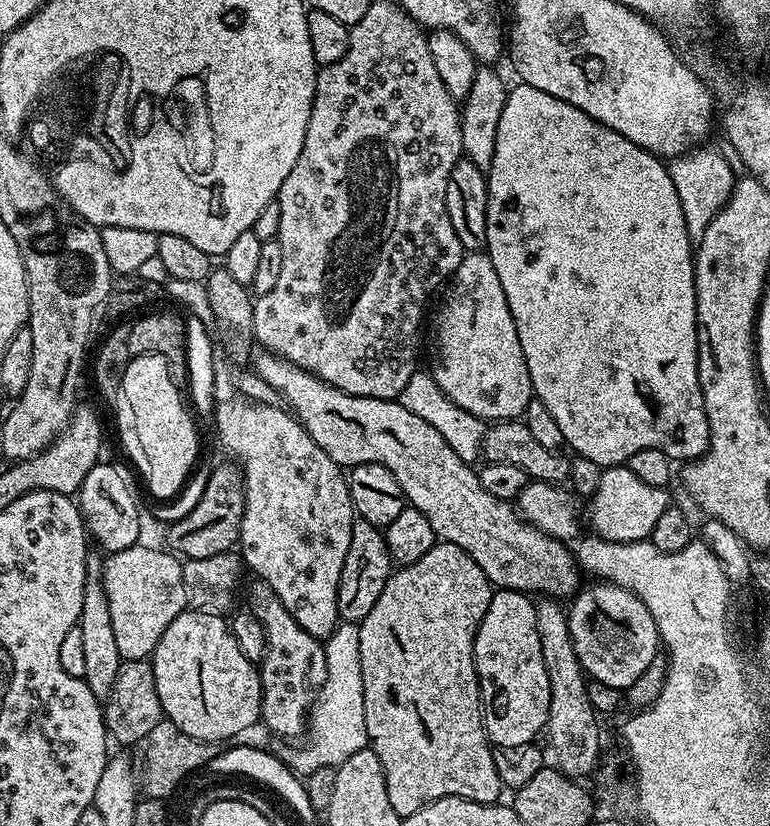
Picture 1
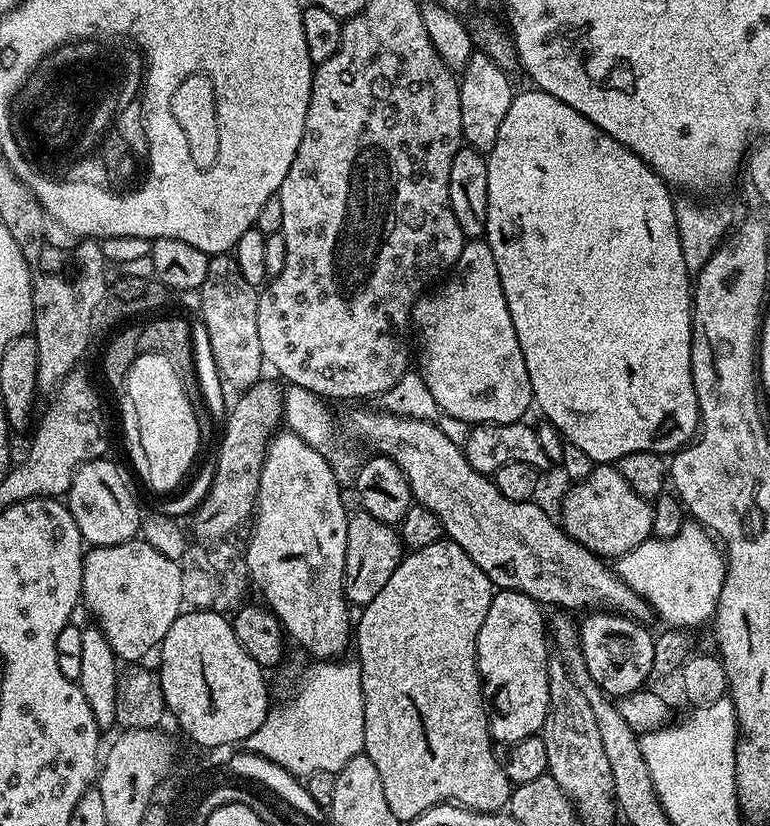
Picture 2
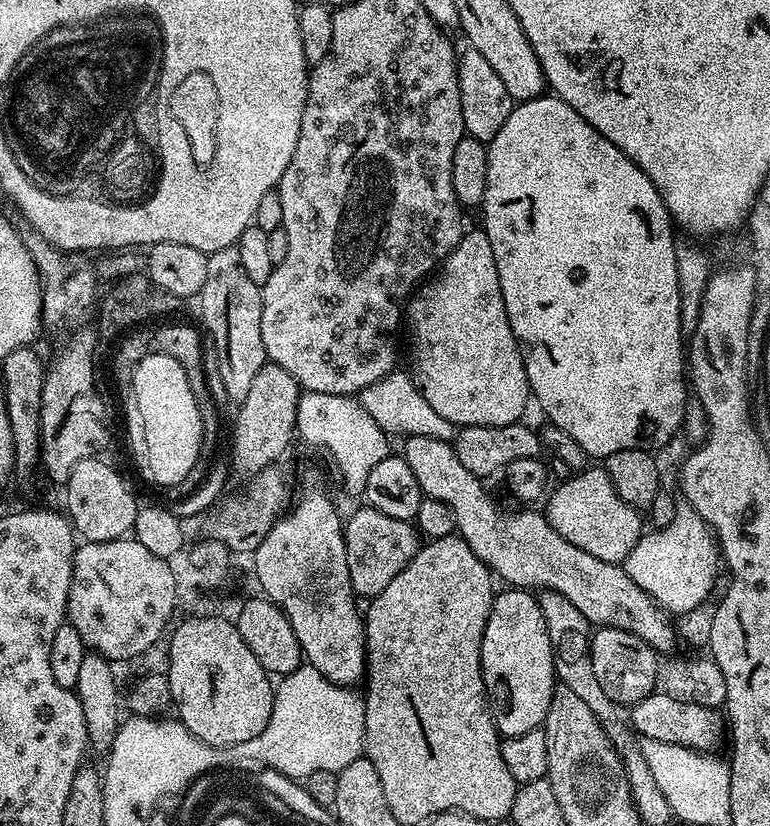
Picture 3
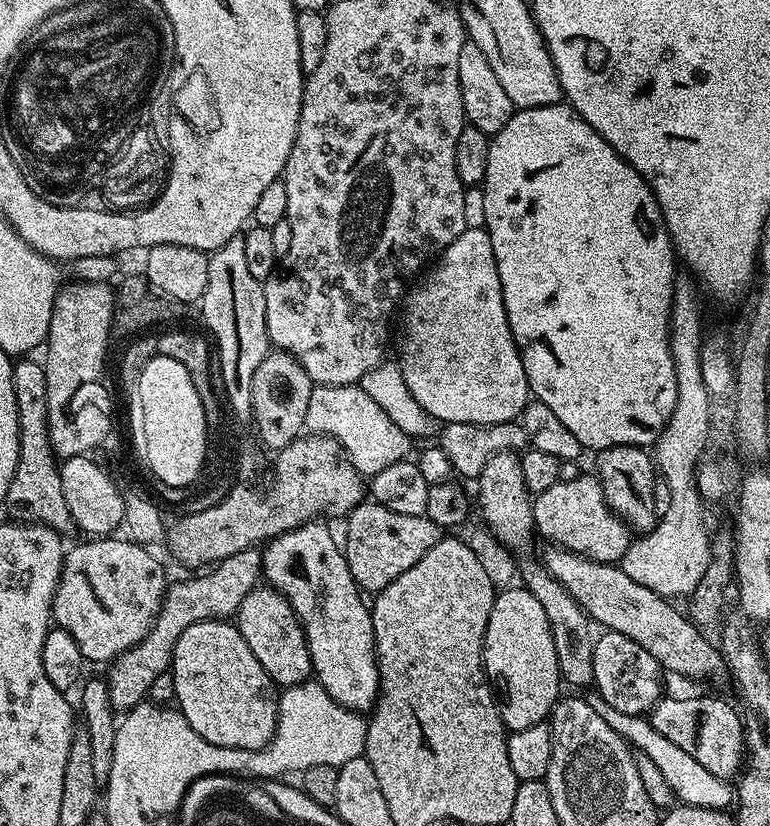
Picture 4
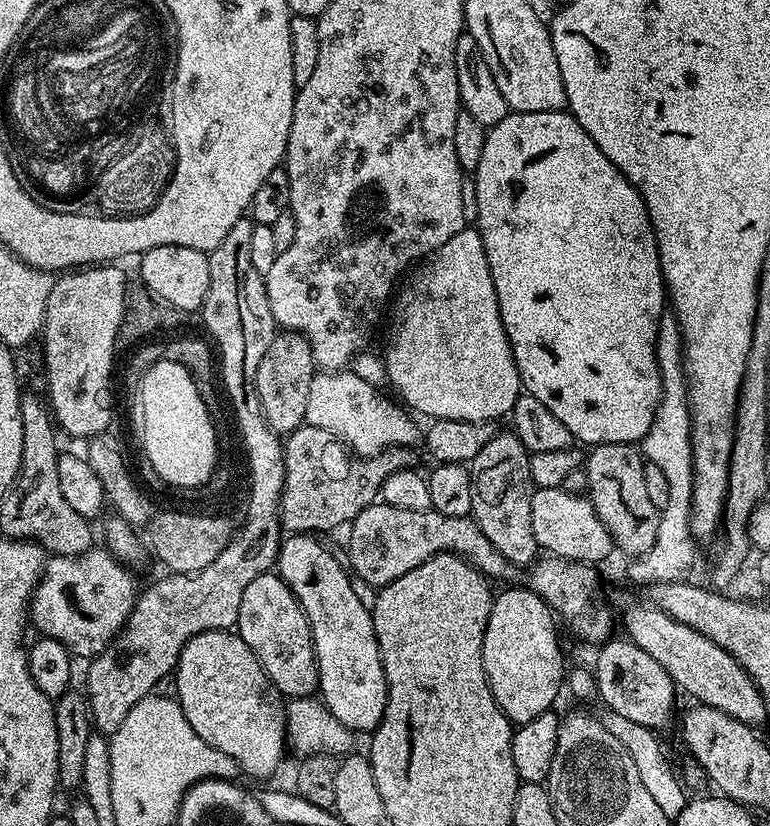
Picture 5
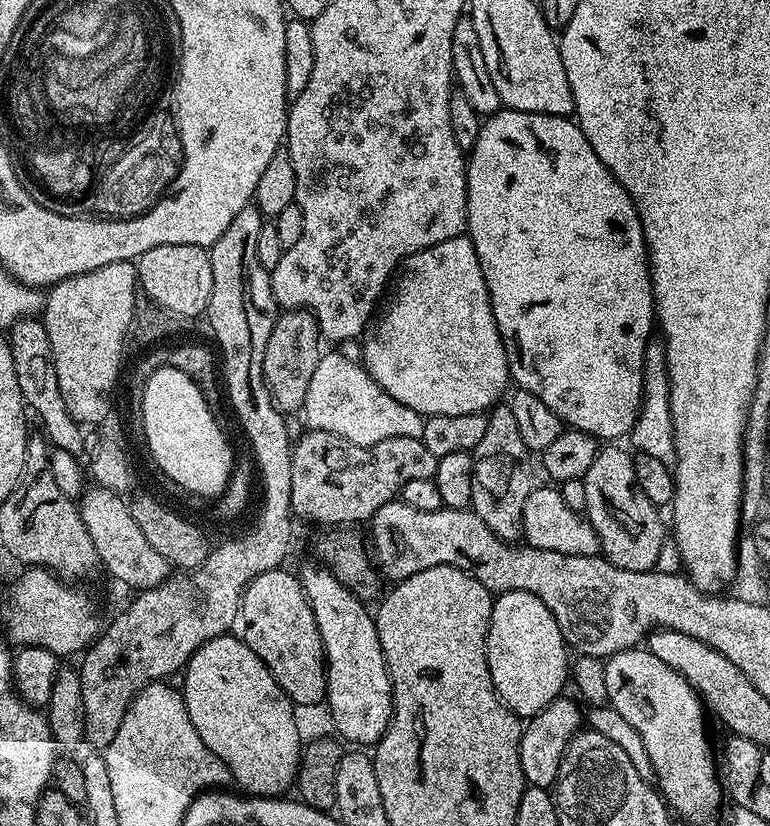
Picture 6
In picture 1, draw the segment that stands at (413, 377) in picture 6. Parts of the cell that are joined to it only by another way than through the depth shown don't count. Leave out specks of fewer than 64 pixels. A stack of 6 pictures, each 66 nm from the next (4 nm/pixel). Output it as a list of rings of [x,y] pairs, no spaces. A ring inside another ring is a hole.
[[[487,251],[470,252],[462,258],[455,279],[448,305],[436,320],[436,368],[431,369],[432,377],[450,402],[462,406],[462,410],[474,414],[479,420],[503,422],[523,417],[534,393],[530,370],[526,370],[526,358],[522,354],[522,342],[518,342],[518,330],[502,282],[498,282],[498,270],[494,270],[494,262],[490,262]]]

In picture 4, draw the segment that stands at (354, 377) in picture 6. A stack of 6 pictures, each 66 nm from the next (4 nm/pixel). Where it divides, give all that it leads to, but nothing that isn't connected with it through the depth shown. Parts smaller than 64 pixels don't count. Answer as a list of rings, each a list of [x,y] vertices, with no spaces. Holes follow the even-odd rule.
[[[321,384],[313,387],[310,394],[310,404],[306,406],[304,426],[309,433],[329,436],[335,440],[340,445],[341,453],[352,465],[352,469],[364,478],[373,478],[380,471],[385,470],[386,466],[393,466],[394,462],[409,459],[413,455],[411,453],[412,444],[414,444],[413,437],[406,435],[402,430],[398,430],[398,426],[394,426],[394,422],[390,422],[390,418],[386,418],[386,414],[382,414],[382,408],[366,394],[366,390],[360,388],[359,384],[347,384],[346,386]]]

